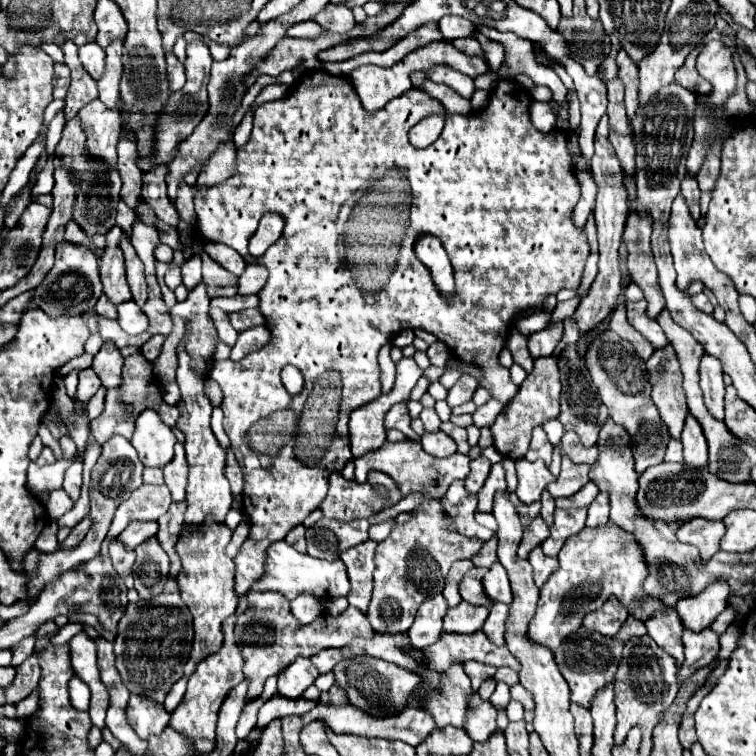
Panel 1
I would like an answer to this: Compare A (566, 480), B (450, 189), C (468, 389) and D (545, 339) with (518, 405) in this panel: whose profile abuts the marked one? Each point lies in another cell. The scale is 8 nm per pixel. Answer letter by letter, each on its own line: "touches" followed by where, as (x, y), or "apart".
A: apart
B: touches (513, 396)
C: apart
D: touches (543, 356)

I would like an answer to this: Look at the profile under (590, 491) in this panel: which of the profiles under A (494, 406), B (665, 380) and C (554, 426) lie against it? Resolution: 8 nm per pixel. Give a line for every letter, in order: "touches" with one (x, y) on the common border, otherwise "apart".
A: apart
B: apart
C: apart

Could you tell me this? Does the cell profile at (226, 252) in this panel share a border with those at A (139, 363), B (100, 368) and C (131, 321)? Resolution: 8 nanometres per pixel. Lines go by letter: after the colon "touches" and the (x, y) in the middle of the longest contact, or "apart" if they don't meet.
A: apart
B: apart
C: apart

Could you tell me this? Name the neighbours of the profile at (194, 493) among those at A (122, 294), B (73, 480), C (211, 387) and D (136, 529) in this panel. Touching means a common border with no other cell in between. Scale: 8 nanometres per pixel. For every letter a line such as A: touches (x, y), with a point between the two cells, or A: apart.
A: apart
B: apart
C: touches (206, 395)
D: apart

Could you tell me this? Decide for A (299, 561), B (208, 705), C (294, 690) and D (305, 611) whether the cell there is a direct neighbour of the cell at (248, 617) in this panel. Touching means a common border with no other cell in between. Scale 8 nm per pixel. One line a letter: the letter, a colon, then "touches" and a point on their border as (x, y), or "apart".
A: touches (272, 591)
B: touches (239, 647)
C: touches (292, 662)
D: touches (298, 619)

